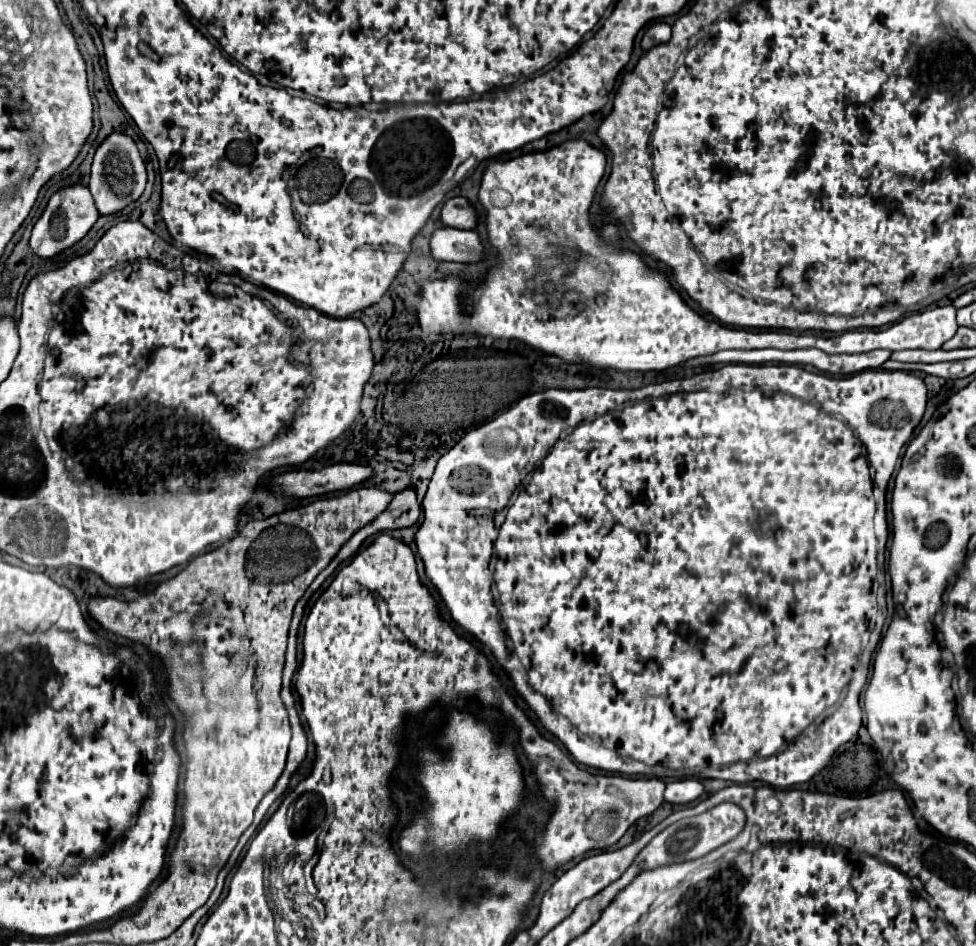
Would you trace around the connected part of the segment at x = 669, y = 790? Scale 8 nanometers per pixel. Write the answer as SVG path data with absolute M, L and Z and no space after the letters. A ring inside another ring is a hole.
M683 779L683 781L671 781L665 787L665 801L685 805L695 801L703 793L703 785L697 779Z

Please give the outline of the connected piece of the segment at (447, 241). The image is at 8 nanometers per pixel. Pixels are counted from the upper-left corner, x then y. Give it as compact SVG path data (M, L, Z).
M441 227L435 229L429 239L431 255L441 261L475 263L483 257L483 245L475 231Z

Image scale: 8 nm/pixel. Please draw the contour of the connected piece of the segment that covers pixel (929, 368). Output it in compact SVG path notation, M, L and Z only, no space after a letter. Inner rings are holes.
M931 363L931 365L919 365L919 371L929 373L929 375L937 375L937 377L945 377L945 379L953 377L953 375L949 373L949 363Z

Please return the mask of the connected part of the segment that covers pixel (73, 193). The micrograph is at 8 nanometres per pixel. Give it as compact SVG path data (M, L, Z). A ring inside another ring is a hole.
M75 183L69 187L61 187L59 191L55 191L51 195L43 215L35 223L35 227L31 231L29 245L39 257L51 259L53 255L61 253L63 249L77 243L81 237L85 237L85 233L93 227L97 217L99 217L99 211L95 209L95 201L91 201L91 191L87 189L87 185Z

